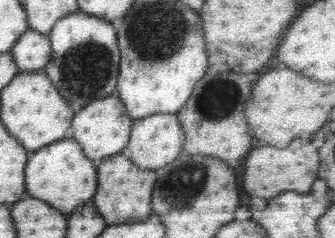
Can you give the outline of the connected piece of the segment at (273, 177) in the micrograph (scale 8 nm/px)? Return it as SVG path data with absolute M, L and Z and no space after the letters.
M294 139L284 149L264 145L246 157L242 183L248 194L267 200L278 197L282 192L310 194L312 183L318 179L318 167L318 149L310 143L310 139Z

